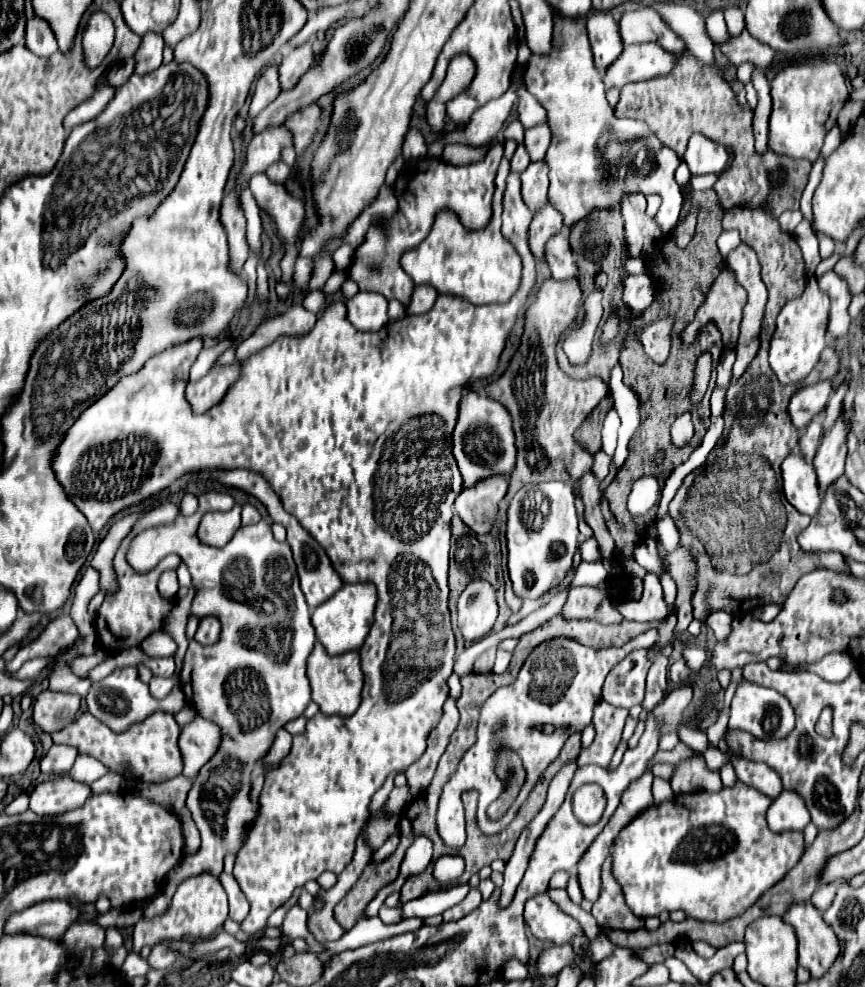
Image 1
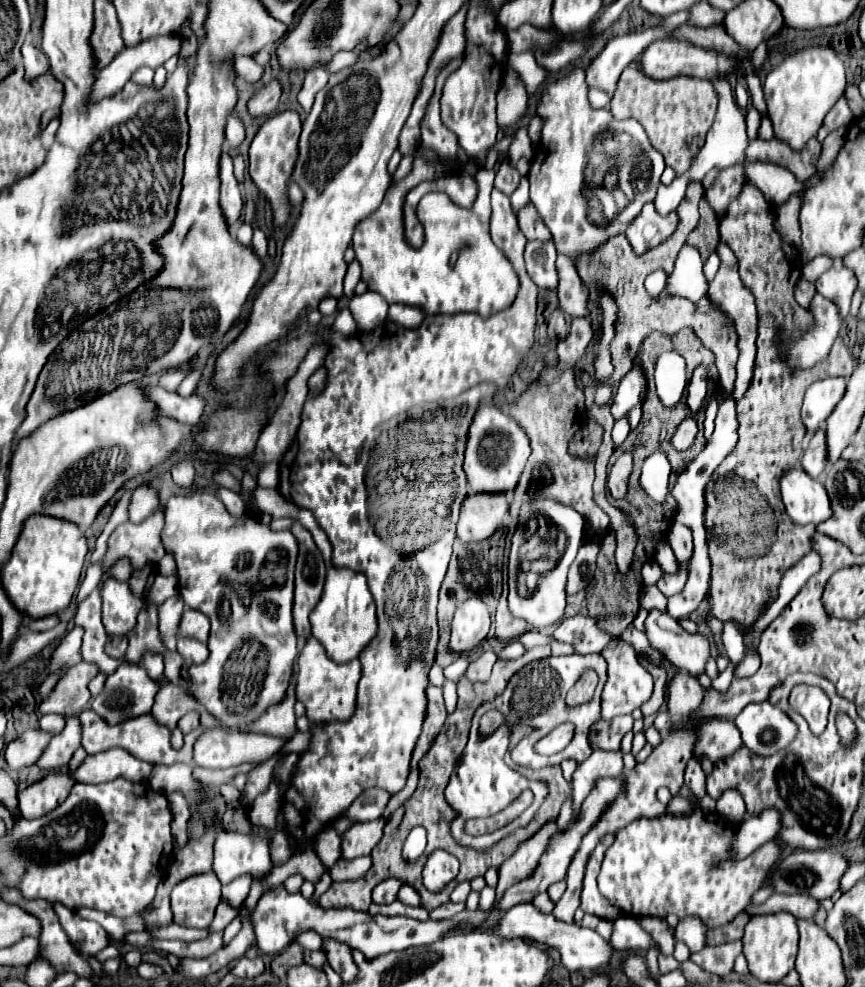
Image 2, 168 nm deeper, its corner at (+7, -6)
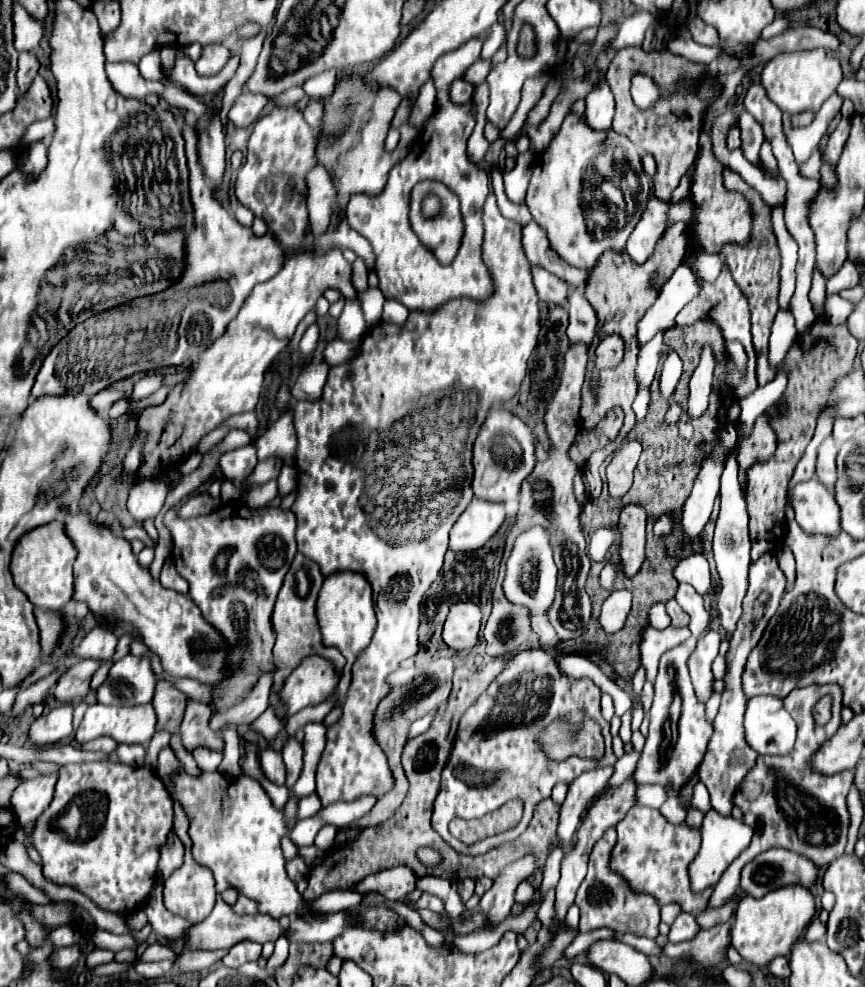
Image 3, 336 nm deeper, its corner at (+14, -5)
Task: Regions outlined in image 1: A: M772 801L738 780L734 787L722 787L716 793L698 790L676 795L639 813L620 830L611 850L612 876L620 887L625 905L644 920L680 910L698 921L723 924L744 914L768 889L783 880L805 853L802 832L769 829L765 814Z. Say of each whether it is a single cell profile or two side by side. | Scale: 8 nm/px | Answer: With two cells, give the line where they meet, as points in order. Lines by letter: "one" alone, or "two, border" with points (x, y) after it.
A: one

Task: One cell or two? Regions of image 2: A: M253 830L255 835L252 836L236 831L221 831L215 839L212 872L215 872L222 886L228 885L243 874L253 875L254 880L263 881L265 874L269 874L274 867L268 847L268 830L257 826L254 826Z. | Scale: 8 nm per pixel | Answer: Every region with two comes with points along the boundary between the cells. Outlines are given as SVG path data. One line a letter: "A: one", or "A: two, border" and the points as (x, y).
A: one

